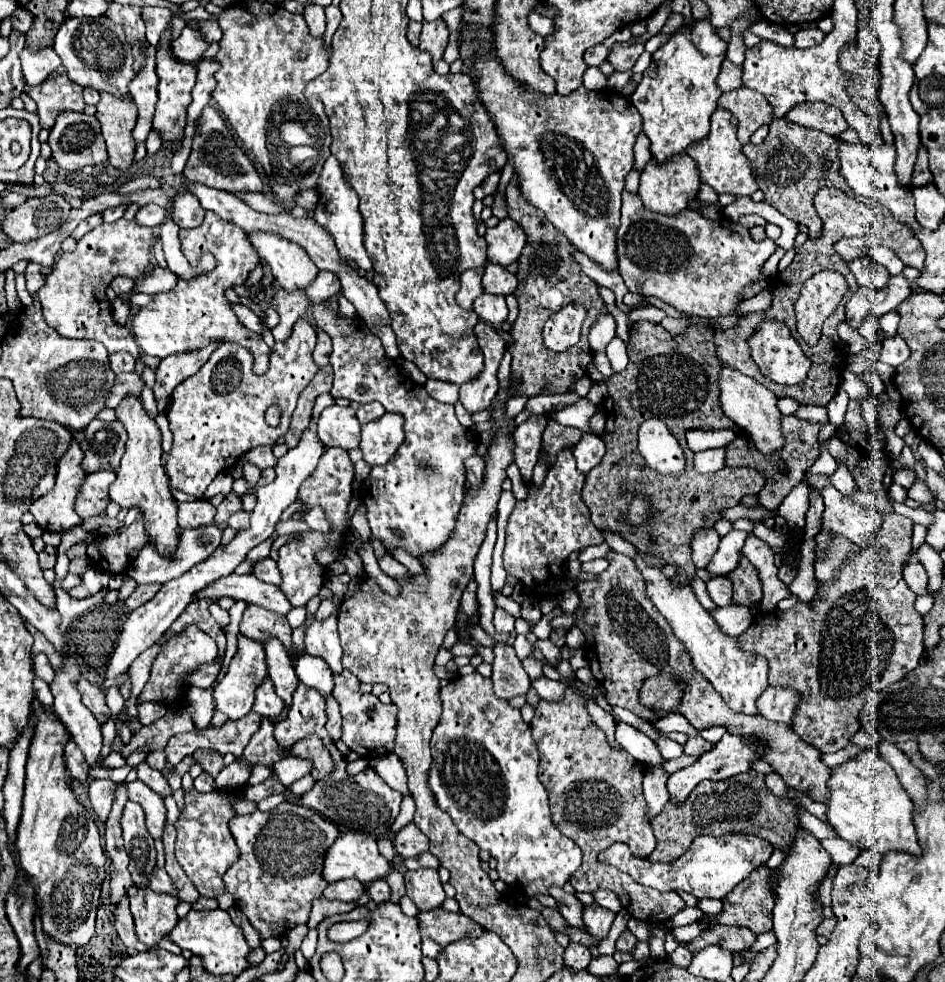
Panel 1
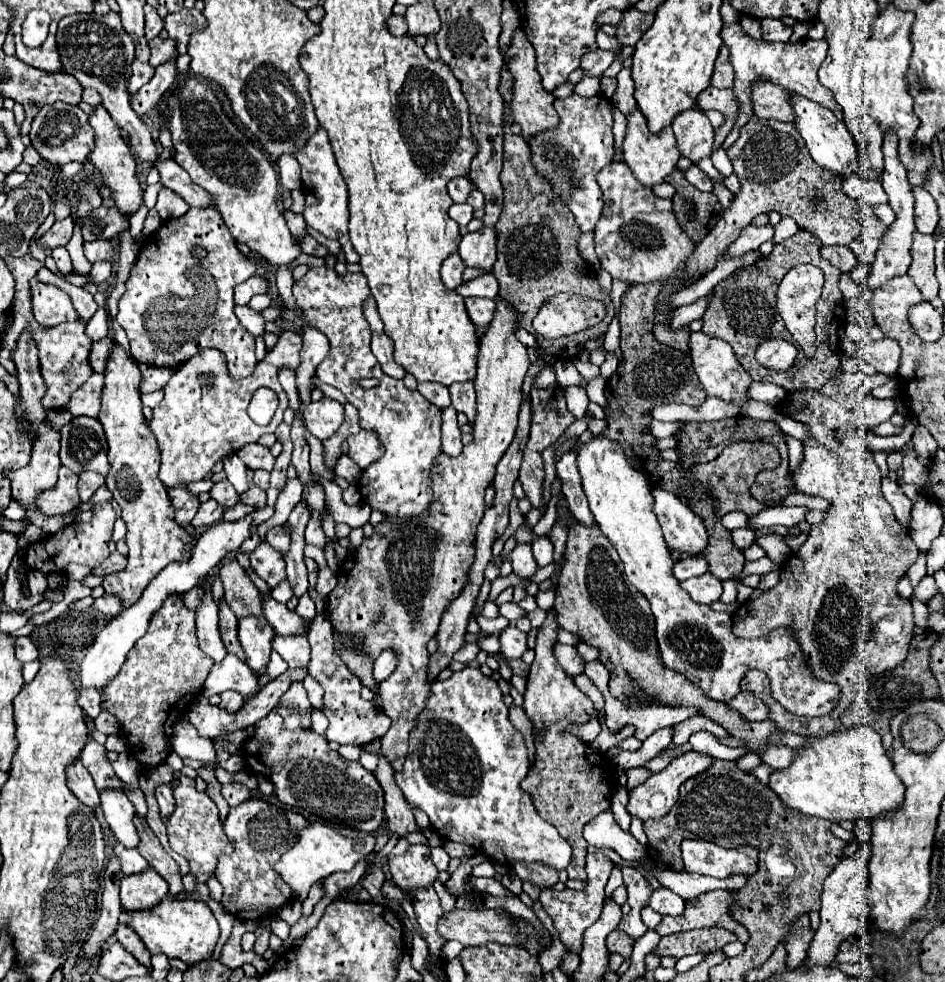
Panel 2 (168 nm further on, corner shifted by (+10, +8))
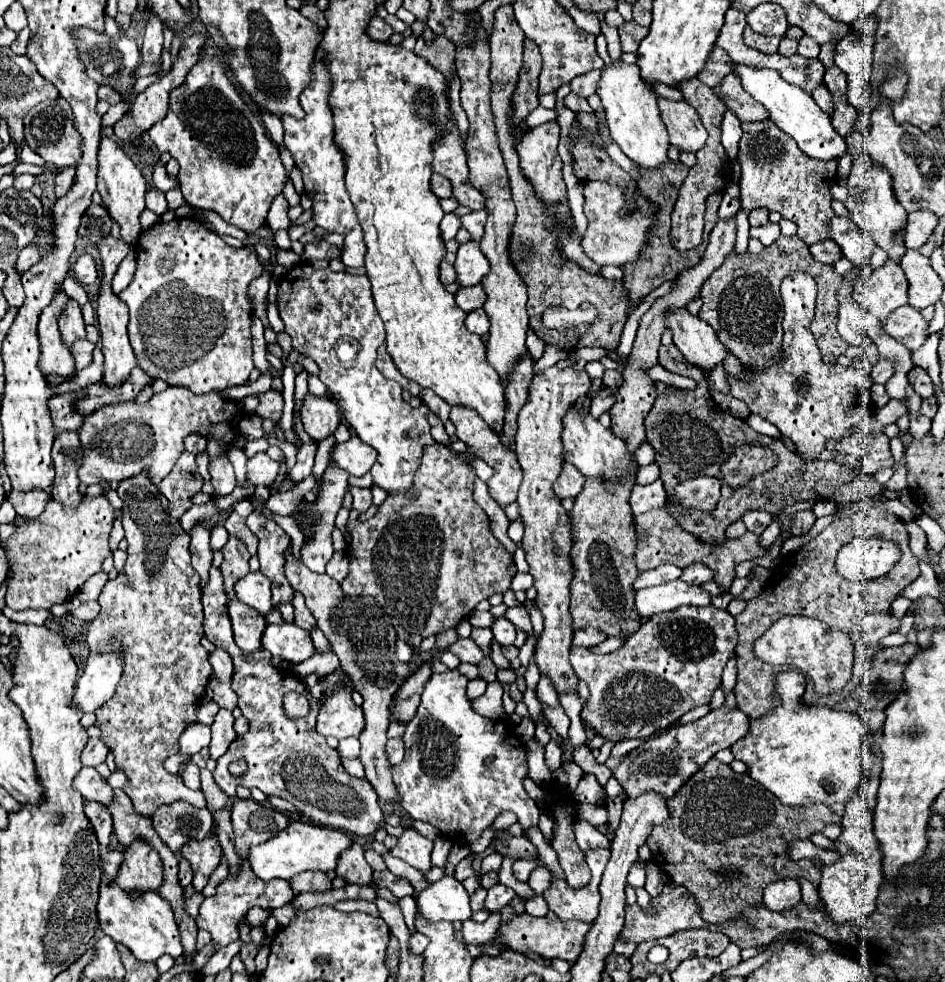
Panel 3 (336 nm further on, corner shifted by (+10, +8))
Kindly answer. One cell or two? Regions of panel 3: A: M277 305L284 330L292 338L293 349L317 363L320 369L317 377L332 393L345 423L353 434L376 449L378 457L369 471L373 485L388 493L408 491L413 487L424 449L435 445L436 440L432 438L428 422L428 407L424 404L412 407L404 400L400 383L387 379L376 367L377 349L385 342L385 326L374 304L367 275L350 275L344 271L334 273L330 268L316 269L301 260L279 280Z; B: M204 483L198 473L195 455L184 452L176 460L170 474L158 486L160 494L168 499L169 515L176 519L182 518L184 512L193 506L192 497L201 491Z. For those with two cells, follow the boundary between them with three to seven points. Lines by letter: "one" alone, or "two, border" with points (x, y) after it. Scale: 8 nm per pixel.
A: one
B: one

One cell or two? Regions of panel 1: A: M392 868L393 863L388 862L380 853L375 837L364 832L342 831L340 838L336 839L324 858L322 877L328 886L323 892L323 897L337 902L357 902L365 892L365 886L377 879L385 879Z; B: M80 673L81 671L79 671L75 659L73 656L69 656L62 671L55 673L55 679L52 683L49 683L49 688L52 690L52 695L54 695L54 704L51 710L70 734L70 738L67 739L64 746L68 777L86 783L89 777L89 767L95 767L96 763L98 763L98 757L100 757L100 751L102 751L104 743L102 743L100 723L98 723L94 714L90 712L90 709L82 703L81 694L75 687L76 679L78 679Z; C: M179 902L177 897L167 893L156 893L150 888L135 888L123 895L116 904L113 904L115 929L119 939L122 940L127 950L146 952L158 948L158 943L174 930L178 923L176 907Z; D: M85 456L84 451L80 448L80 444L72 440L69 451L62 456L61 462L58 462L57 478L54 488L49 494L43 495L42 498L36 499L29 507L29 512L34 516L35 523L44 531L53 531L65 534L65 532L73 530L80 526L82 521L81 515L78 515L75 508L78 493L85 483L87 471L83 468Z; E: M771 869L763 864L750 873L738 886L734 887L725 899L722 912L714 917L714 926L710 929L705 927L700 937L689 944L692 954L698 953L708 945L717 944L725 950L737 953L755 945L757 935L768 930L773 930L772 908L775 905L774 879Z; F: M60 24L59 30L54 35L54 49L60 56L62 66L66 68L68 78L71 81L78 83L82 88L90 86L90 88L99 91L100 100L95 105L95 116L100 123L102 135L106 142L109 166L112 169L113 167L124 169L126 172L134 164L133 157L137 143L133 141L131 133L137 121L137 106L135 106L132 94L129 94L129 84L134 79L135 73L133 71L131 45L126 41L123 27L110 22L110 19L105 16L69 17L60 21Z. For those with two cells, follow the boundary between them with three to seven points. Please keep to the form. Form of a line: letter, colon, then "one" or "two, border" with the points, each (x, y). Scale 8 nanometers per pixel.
A: two, border (328, 883), (345, 878), (355, 878), (365, 885)
B: two, border (70, 738), (76, 743), (85, 762), (89, 766)
C: two, border (129, 892), (128, 907), (134, 923), (134, 934), (148, 949)
D: one
E: two, border (714, 923), (746, 926), (756, 936)
F: two, border (99, 91), (105, 89), (112, 93), (128, 94)

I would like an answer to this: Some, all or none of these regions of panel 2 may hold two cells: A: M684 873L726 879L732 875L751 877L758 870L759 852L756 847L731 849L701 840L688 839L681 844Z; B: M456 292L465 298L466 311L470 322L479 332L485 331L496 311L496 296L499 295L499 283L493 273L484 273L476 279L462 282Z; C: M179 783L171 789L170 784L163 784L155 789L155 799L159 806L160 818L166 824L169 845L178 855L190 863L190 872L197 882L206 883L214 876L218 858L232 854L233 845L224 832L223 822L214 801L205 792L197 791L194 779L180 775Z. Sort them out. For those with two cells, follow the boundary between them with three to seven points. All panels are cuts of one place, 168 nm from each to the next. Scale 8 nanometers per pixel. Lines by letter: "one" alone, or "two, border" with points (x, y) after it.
A: one
B: two, border (465, 298), (480, 297), (492, 298), (494, 300)
C: two, border (173, 790), (172, 796), (175, 808), (166, 823)

